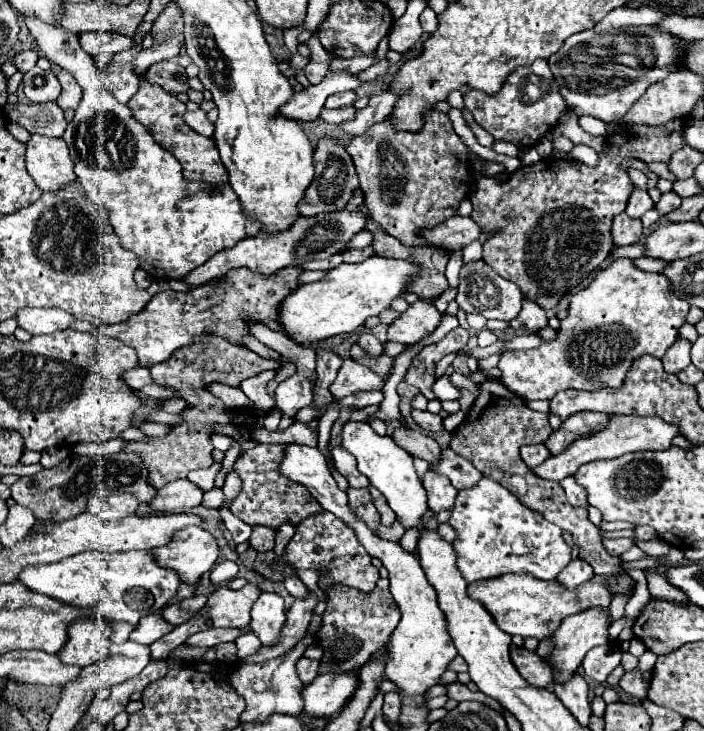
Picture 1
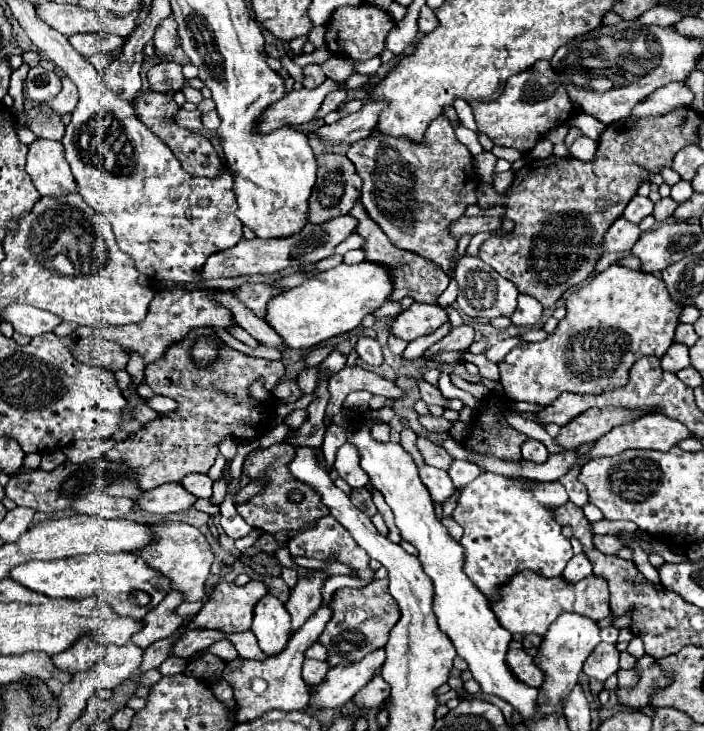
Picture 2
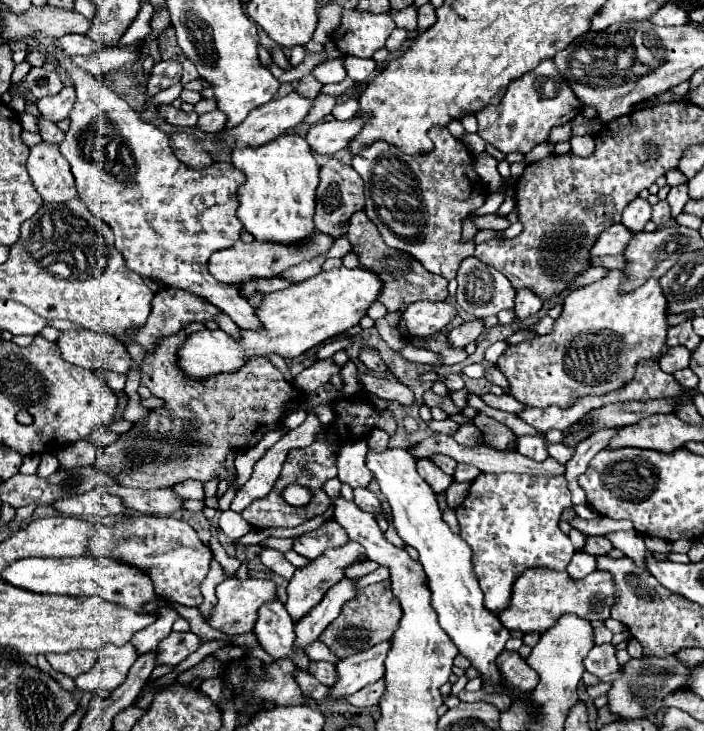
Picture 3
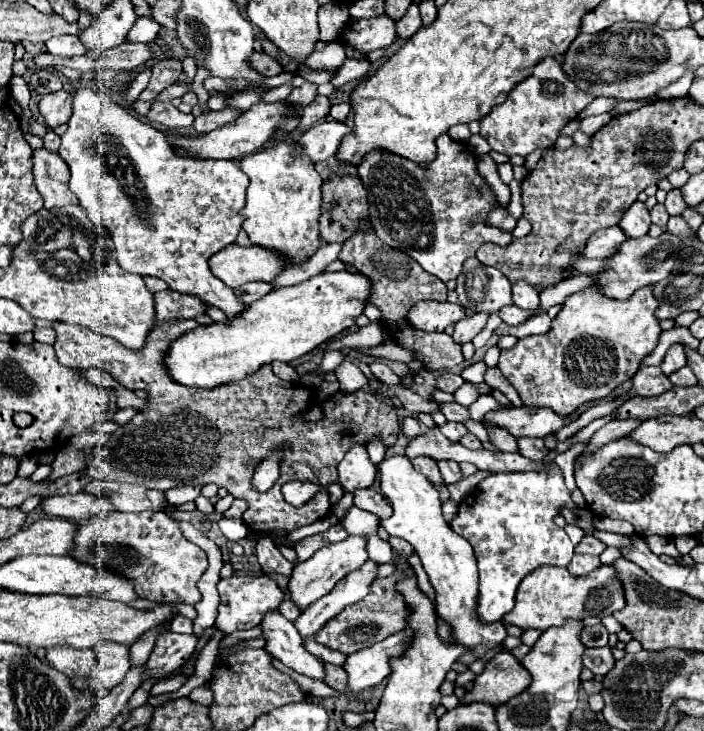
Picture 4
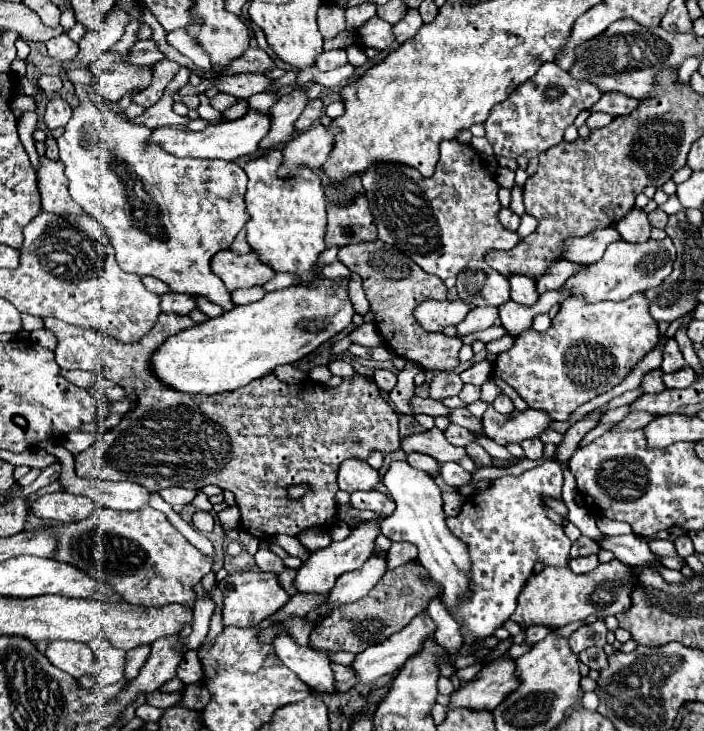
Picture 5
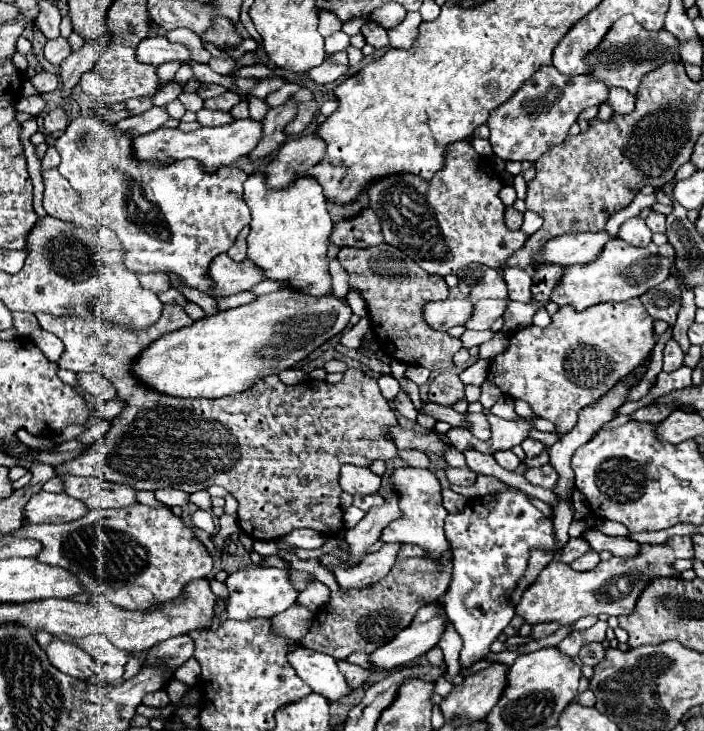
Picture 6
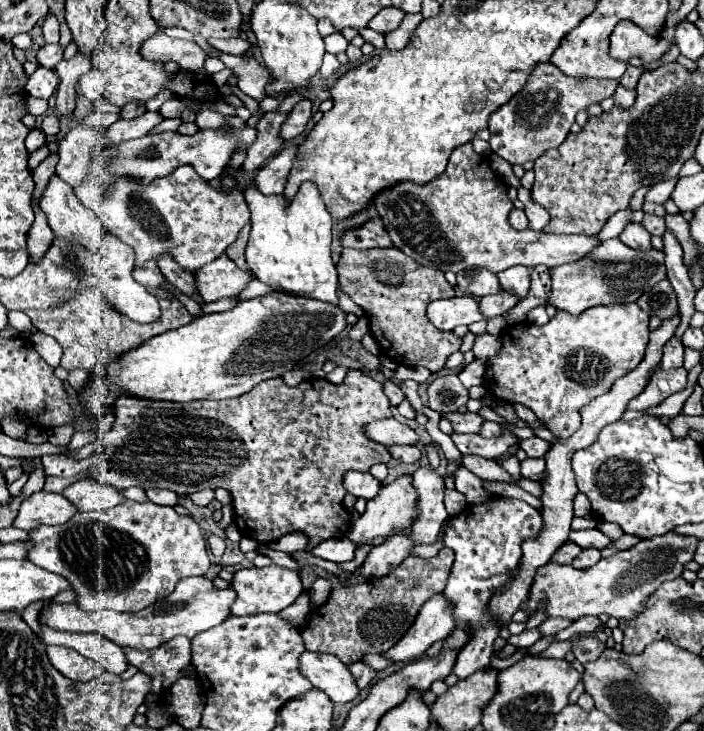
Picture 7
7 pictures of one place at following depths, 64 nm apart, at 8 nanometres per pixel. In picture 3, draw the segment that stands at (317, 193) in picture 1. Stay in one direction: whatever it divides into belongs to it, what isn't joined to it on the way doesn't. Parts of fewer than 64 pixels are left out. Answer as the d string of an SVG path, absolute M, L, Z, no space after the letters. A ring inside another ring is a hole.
M328 158L328 162L320 168L320 184L316 190L316 212L314 212L316 228L340 238L338 224L348 222L350 216L362 208L364 208L364 184L360 174L352 166L342 164L338 158Z

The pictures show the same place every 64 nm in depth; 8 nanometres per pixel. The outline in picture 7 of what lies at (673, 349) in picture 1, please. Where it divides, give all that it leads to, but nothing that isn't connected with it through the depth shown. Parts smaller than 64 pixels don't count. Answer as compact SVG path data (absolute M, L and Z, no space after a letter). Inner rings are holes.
M670 338L662 348L662 368L680 368L684 362L684 346L678 338Z

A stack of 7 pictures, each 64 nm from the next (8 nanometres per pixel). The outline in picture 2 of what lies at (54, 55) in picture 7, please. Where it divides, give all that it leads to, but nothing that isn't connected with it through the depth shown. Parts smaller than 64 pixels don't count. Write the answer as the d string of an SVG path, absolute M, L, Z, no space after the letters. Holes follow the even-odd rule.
M74 34L68 40L84 56L94 56L98 52L116 52L126 42L116 34Z

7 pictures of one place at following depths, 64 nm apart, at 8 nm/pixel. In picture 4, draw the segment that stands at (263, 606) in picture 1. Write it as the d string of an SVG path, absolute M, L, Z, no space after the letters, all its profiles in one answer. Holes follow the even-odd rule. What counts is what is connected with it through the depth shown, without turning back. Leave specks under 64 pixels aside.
M272 610L264 614L264 620L260 622L262 636L266 638L266 652L278 658L288 668L322 680L324 678L324 662L314 658L310 652L306 652L302 644L302 636L294 628L294 624L280 614L280 610Z

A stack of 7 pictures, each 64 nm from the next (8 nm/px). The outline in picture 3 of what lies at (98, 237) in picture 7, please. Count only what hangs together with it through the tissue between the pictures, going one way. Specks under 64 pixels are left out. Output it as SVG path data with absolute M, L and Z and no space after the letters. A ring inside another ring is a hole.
M40 142L30 148L28 174L44 202L66 202L76 196L70 164L62 158L58 144Z

